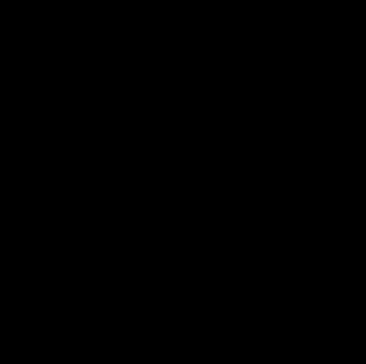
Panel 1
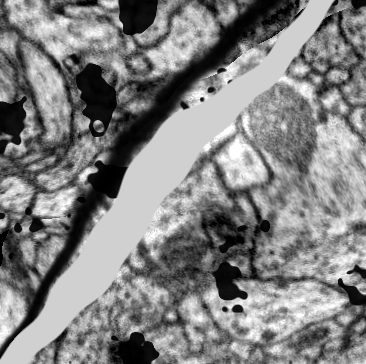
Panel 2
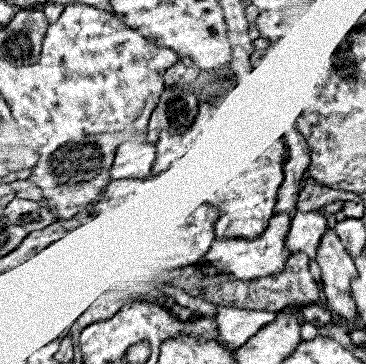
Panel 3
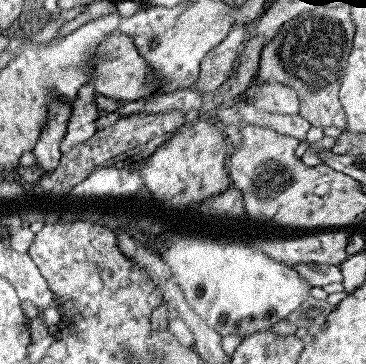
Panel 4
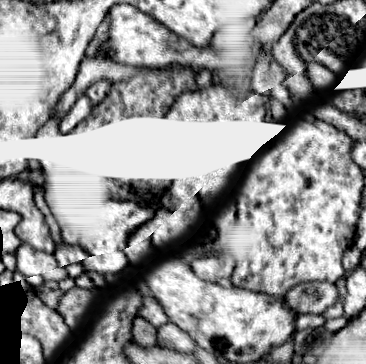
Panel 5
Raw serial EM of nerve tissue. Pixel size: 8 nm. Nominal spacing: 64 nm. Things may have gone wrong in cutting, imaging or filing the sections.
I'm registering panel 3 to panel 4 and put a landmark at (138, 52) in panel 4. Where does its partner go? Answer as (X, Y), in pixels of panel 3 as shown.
(156, 350)

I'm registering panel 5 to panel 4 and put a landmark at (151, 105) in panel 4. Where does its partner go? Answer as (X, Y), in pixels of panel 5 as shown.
(152, 68)

